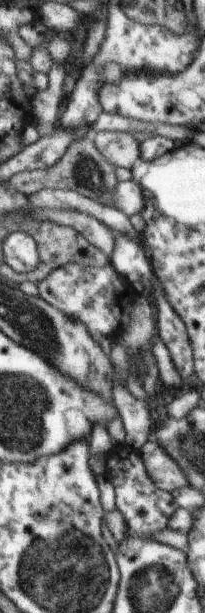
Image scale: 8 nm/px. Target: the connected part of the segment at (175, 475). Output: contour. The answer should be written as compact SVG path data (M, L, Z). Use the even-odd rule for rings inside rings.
M147 441L136 451L146 465L147 474L156 487L167 492L188 485L186 474L157 442Z

